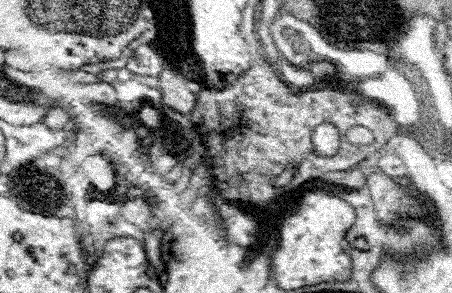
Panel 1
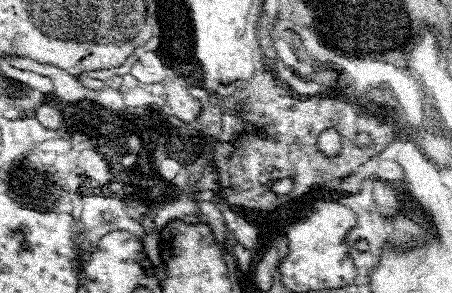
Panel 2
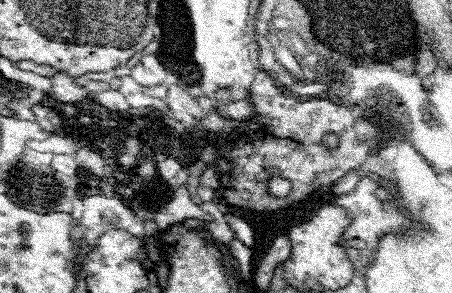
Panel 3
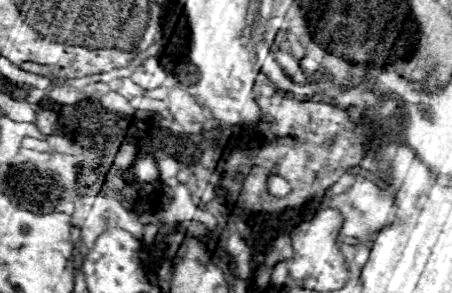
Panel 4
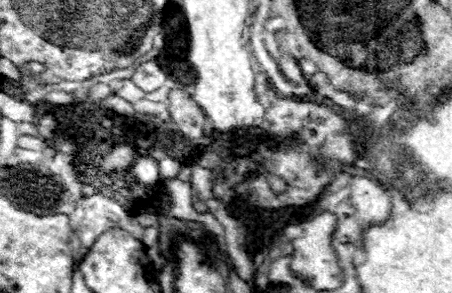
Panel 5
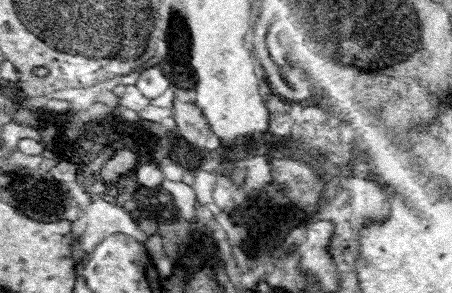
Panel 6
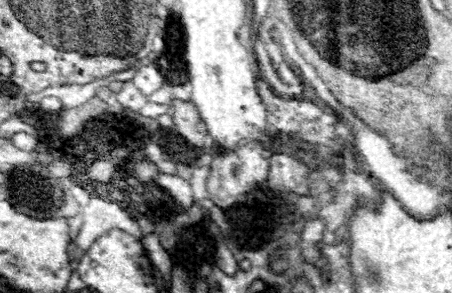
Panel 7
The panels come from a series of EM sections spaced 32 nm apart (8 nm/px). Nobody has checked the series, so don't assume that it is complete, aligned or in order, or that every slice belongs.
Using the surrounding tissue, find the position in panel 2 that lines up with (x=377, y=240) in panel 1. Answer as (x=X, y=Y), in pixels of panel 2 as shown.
(x=381, y=245)

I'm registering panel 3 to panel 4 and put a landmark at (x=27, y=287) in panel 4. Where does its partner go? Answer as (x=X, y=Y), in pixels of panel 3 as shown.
(x=27, y=287)

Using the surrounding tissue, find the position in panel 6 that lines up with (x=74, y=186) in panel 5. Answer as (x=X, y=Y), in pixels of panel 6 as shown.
(x=77, y=191)

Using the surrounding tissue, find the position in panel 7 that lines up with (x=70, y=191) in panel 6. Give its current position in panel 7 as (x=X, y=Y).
(x=67, y=186)

